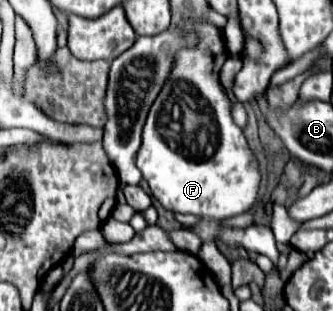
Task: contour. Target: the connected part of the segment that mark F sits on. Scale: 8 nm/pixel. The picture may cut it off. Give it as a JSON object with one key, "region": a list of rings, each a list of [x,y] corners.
{"region":[[[191,19],[191,25],[193,25],[191,31],[197,35],[197,43],[191,47],[183,47],[173,55],[173,67],[169,71],[169,77],[161,93],[157,95],[155,103],[151,105],[147,123],[143,127],[143,143],[137,153],[137,167],[143,173],[143,179],[149,183],[153,197],[165,209],[201,217],[201,223],[193,225],[191,229],[203,241],[219,237],[229,245],[237,243],[237,245],[243,245],[247,251],[267,255],[277,265],[280,252],[277,251],[273,231],[269,227],[249,225],[245,229],[229,229],[219,223],[225,217],[235,217],[247,211],[255,203],[261,175],[259,175],[257,161],[243,137],[243,131],[235,127],[235,121],[231,117],[231,101],[219,81],[219,71],[227,59],[223,31],[207,19]]]}

